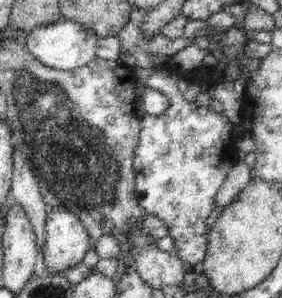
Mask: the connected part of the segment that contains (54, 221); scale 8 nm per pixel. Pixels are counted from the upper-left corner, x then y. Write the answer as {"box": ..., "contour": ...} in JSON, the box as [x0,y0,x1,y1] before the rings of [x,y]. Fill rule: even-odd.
{"box":[42,208,90,275],"contour":[[[54,208],[45,224],[42,255],[50,275],[83,262],[90,244],[84,223],[67,208]]]}

